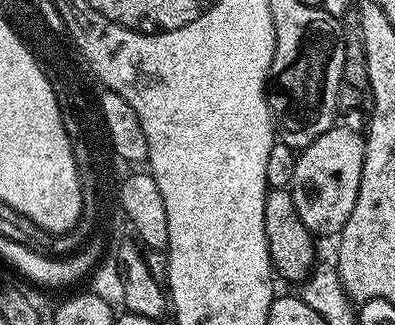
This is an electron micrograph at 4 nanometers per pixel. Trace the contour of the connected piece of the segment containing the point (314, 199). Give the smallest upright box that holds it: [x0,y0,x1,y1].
[288,126,365,237]

